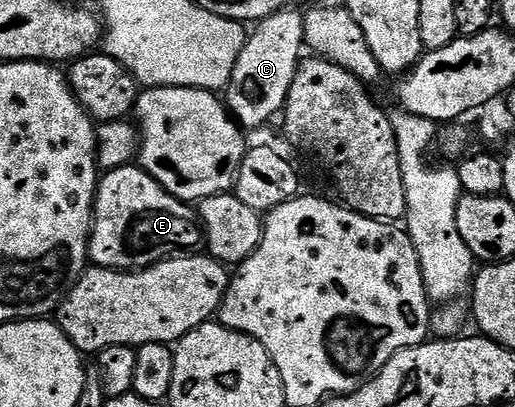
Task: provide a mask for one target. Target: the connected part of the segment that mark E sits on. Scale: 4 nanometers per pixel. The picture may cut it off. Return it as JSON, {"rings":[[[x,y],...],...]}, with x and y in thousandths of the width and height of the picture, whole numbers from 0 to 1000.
{"rings":[[[237,408],[194,435],[173,597],[173,634],[183,651],[208,663],[278,663],[322,634],[369,627],[396,595],[381,509],[320,472],[276,408]]]}

